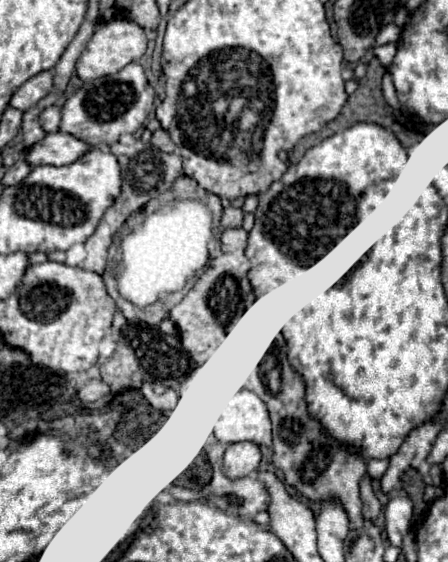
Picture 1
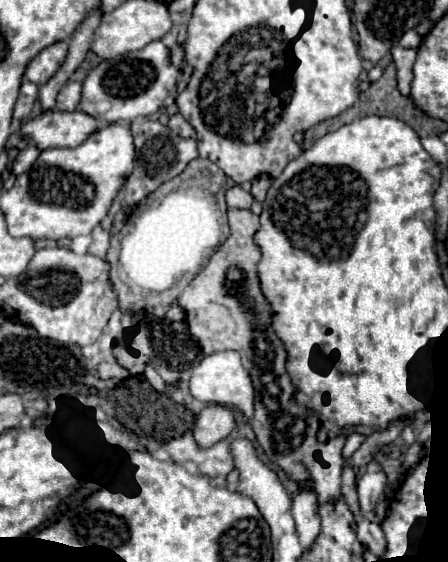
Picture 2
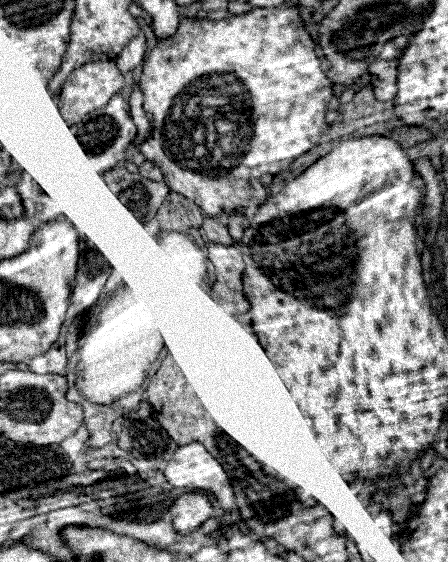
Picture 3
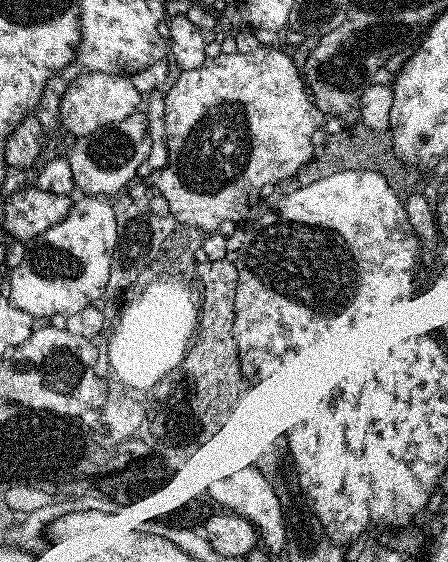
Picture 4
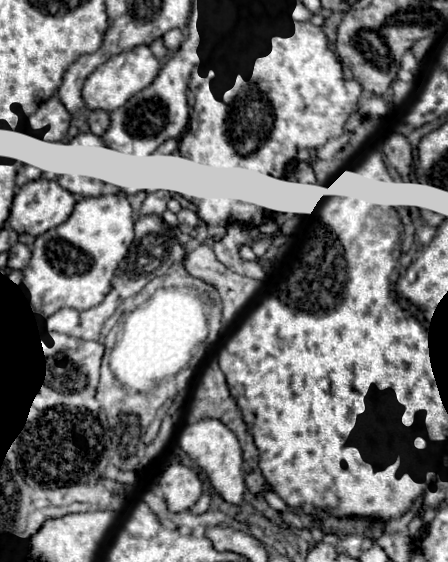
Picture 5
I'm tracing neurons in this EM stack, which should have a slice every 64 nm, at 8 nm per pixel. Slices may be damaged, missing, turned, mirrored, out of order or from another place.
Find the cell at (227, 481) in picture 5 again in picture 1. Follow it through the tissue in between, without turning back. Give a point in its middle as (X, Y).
(241, 417)

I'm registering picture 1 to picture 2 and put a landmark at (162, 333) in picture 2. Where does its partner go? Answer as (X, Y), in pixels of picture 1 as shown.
(155, 349)

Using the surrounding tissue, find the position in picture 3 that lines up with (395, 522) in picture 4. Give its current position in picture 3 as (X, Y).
(383, 490)

